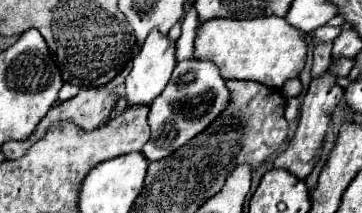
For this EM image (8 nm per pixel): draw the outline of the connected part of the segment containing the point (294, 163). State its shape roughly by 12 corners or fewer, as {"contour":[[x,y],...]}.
{"contour":[[330,68],[312,78],[298,130],[274,160],[304,180],[344,90]]}

